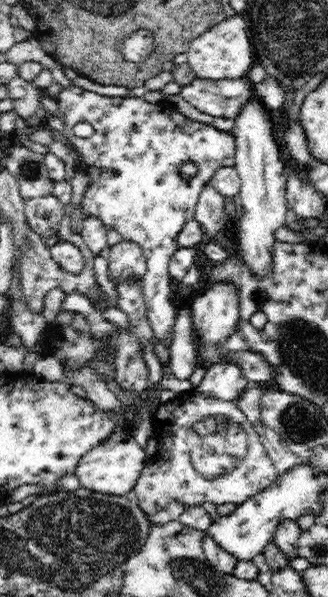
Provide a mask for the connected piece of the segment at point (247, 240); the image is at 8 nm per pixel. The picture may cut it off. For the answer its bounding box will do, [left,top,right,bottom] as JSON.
[232,99,291,276]

